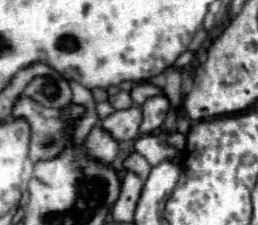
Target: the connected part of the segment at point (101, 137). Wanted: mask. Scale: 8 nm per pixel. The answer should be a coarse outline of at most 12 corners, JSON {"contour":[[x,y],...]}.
{"contour":[[99,125],[85,141],[85,153],[101,163],[117,157],[117,141]]}

